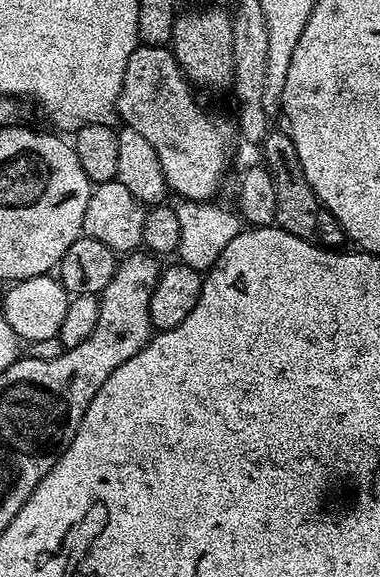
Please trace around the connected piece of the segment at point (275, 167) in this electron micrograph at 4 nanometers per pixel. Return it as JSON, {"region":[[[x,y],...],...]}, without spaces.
{"region":[[[268,130],[267,136],[263,138],[261,144],[263,150],[262,166],[266,167],[269,174],[273,177],[273,193],[277,193],[277,213],[275,223],[283,231],[293,233],[293,237],[301,237],[301,241],[309,241],[316,247],[328,249],[342,248],[345,243],[345,236],[341,225],[329,213],[329,209],[313,193],[313,185],[305,177],[301,169],[301,161],[297,157],[297,149],[293,145],[291,136],[286,130]]]}

